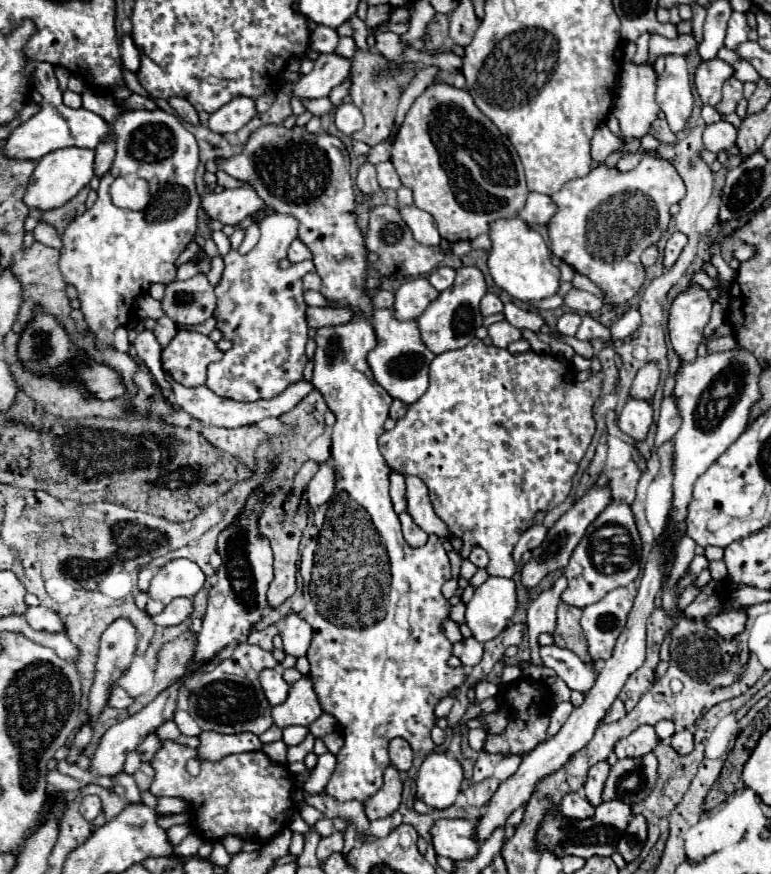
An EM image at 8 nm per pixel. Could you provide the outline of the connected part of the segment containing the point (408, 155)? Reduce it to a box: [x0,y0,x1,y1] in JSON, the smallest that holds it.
[393,83,529,243]

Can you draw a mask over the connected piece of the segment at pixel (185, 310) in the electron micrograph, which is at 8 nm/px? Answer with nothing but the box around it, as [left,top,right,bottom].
[161,273,215,329]

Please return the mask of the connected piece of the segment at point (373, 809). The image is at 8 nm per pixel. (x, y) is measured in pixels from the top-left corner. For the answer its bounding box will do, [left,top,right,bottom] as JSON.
[365,765,403,821]

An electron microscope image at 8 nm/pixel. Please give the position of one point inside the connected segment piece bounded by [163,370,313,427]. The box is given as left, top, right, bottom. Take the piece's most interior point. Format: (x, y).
(199, 402)

